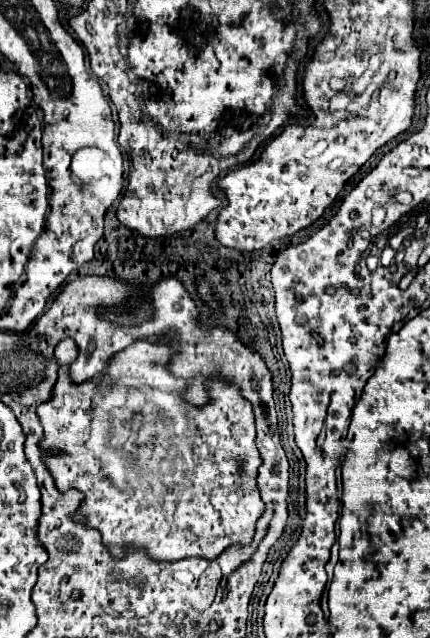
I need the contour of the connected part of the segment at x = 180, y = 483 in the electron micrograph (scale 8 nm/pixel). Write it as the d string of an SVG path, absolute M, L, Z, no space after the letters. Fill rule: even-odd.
M62 340L54 352L60 364L60 376L54 386L54 396L50 402L38 406L38 416L44 426L44 440L40 446L44 450L58 452L52 458L46 458L46 466L56 480L58 490L78 488L86 494L82 504L82 512L78 514L82 520L86 518L88 526L98 528L102 532L102 542L112 550L114 556L122 556L122 550L130 548L146 548L154 560L160 562L176 562L190 556L202 556L214 560L222 550L232 544L250 544L254 536L254 524L264 512L264 504L260 500L256 488L256 470L260 466L260 454L256 448L256 428L254 428L254 414L250 402L240 398L240 392L234 384L224 386L222 382L212 382L210 398L212 404L203 407L190 406L180 398L180 390L185 381L174 378L166 372L164 364L170 358L170 350L166 344L150 344L146 340L134 342L124 352L116 354L112 362L108 362L106 370L110 374L123 374L122 379L110 386L96 385L96 382L86 382L76 386L70 382L68 366L76 360L78 350L72 340ZM154 390L160 400L174 398L180 400L184 406L182 414L188 420L186 424L192 428L192 438L184 436L186 446L190 446L194 456L194 470L174 470L174 472L152 472L152 466L144 462L142 454L138 454L138 442L130 442L130 426L126 422L138 422L138 416L128 416L128 406L132 402L132 394ZM93 406L99 406L99 422L93 422L86 414Z

